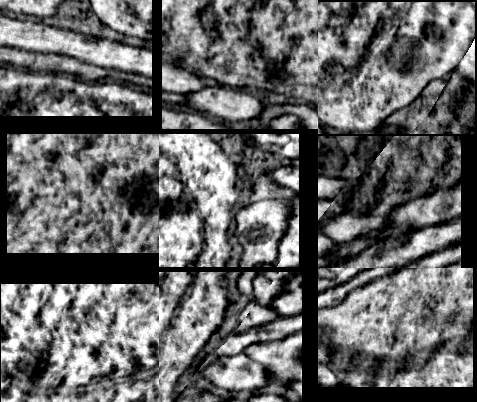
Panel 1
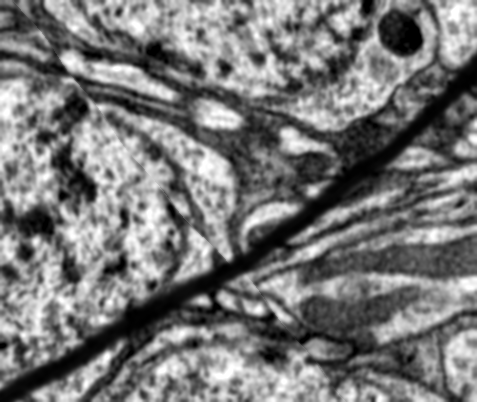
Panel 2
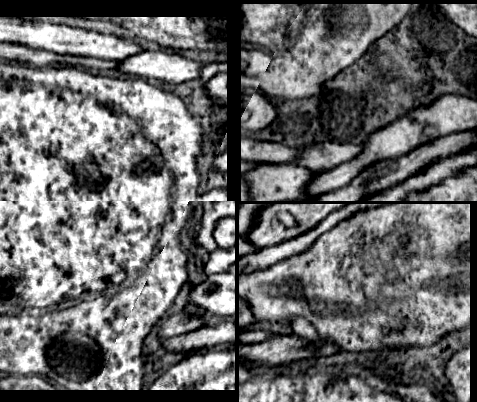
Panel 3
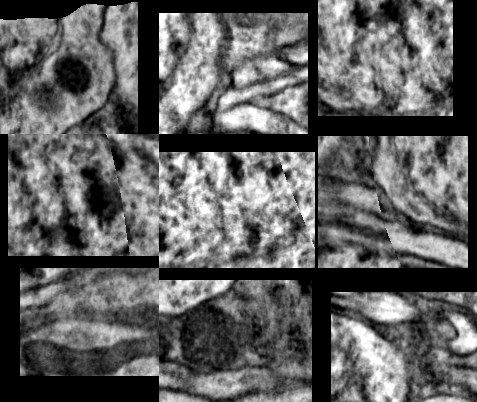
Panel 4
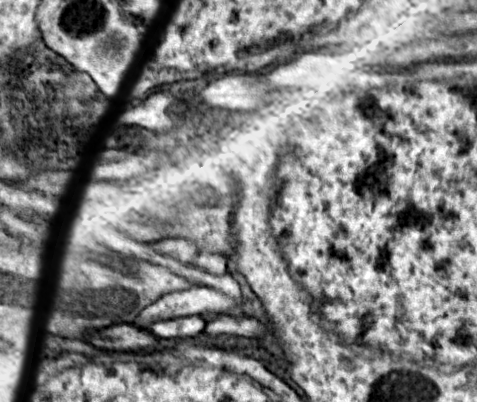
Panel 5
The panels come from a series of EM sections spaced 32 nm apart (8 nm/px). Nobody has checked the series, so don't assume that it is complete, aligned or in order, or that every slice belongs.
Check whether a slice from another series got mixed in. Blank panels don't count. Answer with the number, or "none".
none

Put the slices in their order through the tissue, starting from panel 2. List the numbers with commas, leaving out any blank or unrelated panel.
2, 5, 4, 1, 3

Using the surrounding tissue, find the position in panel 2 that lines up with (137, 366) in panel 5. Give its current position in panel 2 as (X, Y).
(285, 352)

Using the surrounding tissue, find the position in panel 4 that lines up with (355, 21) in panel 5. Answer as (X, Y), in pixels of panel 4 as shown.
(419, 204)

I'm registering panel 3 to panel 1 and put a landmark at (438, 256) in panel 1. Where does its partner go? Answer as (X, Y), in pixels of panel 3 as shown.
(425, 181)

